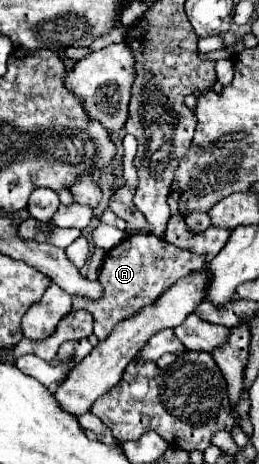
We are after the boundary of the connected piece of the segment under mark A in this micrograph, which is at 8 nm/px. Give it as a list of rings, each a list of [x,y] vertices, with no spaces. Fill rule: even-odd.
[[[150,234],[128,236],[120,246],[112,248],[104,256],[104,264],[102,264],[100,278],[98,278],[98,282],[104,286],[104,296],[100,300],[84,300],[84,298],[74,296],[72,312],[76,312],[78,308],[90,308],[94,316],[94,324],[102,326],[102,340],[104,340],[120,320],[156,302],[160,292],[168,290],[178,278],[188,276],[194,270],[200,270],[204,266],[204,260],[206,258],[200,254],[180,250]]]

